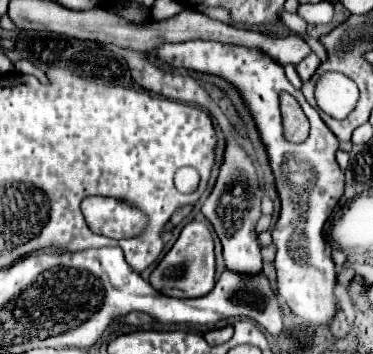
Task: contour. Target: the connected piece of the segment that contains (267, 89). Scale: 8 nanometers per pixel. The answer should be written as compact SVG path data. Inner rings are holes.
M191 40L181 44L163 44L157 50L157 60L161 60L169 68L185 68L185 70L219 76L227 80L241 94L241 100L251 112L259 138L265 146L269 166L275 176L275 190L281 200L279 220L271 230L273 246L275 246L279 296L297 316L327 326L337 310L337 298L333 294L337 272L331 260L331 252L327 250L323 238L323 226L345 190L345 172L335 162L335 152L339 148L337 136L329 132L319 112L305 100L301 90L289 84L283 66L275 62L271 56L265 56L265 52L257 52L257 48ZM283 90L287 90L297 98L305 116L309 118L311 134L301 144L291 144L283 138L283 122L279 112L279 92Z

